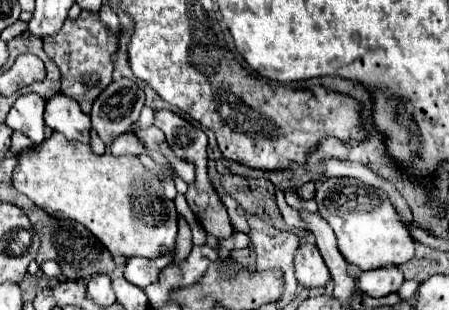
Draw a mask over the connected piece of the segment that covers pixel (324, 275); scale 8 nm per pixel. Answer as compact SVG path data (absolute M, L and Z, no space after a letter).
M305 243L295 253L295 277L297 283L305 285L307 289L325 289L325 285L329 283L331 275L315 245Z

